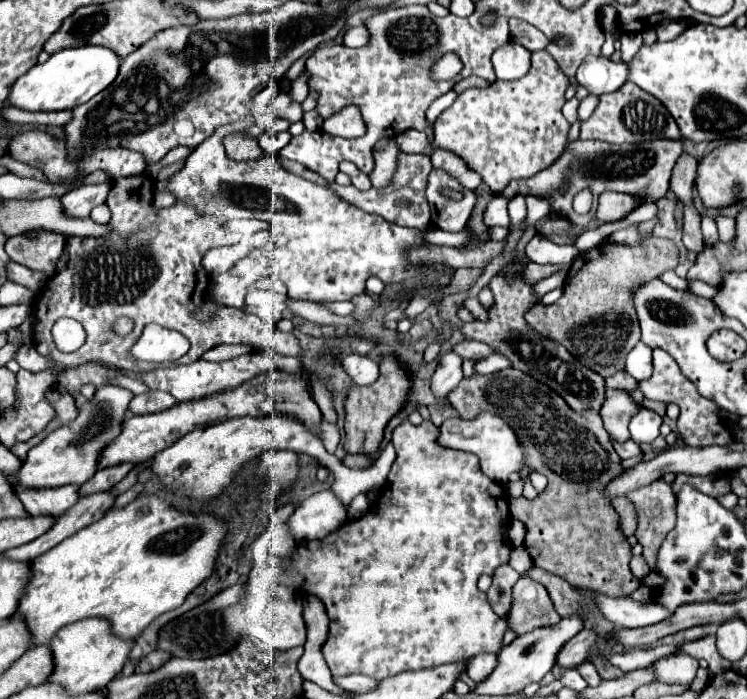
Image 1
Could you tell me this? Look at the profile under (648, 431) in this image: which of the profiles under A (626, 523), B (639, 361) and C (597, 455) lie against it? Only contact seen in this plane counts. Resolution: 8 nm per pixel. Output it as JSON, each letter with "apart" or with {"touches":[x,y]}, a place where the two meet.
{"A":"apart","B":"apart","C":"apart"}

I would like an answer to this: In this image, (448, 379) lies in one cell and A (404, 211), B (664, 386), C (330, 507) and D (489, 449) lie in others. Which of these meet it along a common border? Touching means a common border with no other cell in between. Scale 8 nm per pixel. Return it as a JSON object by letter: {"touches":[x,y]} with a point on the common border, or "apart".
{"A":"apart","B":"apart","C":"apart","D":"apart"}

